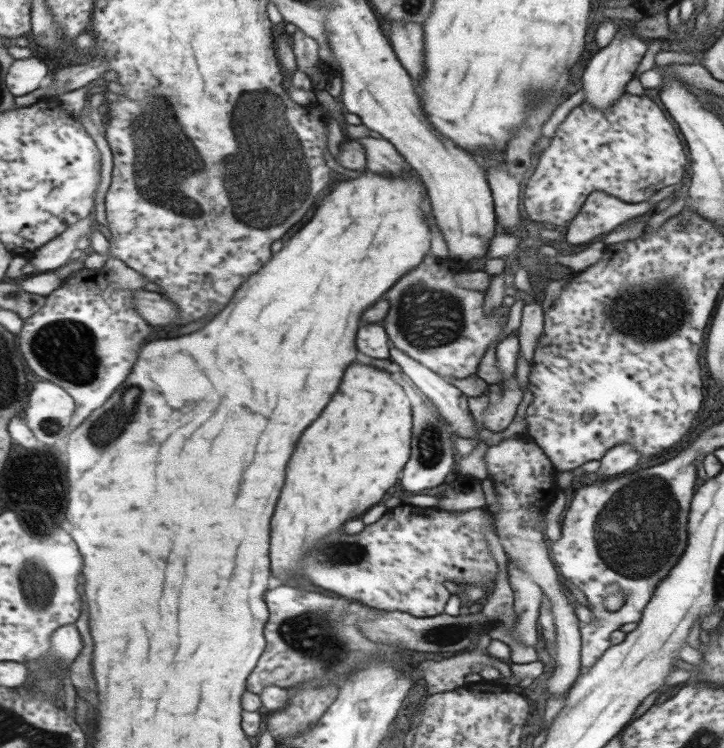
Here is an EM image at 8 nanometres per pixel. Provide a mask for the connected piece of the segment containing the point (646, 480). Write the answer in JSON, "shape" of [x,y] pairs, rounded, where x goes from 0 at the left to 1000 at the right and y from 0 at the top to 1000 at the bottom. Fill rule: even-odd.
{"shape":[[[972,578],[934,612],[892,626],[884,636],[884,631],[865,634],[856,639],[848,639],[840,644],[826,642],[796,658],[796,663],[787,671],[787,678],[779,695],[776,695],[775,719],[762,725],[765,735],[765,751],[776,771],[793,781],[807,791],[818,813],[818,832],[801,833],[802,841],[802,901],[809,901],[816,890],[825,886],[831,874],[841,866],[844,848],[855,842],[860,834],[884,832],[890,811],[902,798],[902,791],[909,781],[921,773],[928,758],[946,739],[952,725],[952,690],[950,682],[956,682],[953,668],[957,668],[959,652],[961,652],[961,623],[970,618],[977,607],[972,607]],[[845,794],[860,794],[862,807],[852,817],[838,817],[834,802]]]}

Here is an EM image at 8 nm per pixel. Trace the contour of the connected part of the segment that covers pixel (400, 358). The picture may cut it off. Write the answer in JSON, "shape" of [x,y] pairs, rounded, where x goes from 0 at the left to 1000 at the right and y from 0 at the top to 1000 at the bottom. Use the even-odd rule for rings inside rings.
{"shape":[[[544,465],[544,473],[539,473],[539,479],[605,543],[609,557],[617,566],[628,568],[630,580],[645,587],[660,586],[655,560],[646,548],[646,531],[635,520],[576,481],[564,479],[550,465]]]}

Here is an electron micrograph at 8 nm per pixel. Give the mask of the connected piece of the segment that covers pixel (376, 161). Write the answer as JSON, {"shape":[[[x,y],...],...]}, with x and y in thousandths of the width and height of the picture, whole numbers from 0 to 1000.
{"shape":[[[511,182],[490,187],[504,195],[506,227],[519,233],[558,233],[566,227],[558,210],[552,209],[547,197],[537,187]]]}

